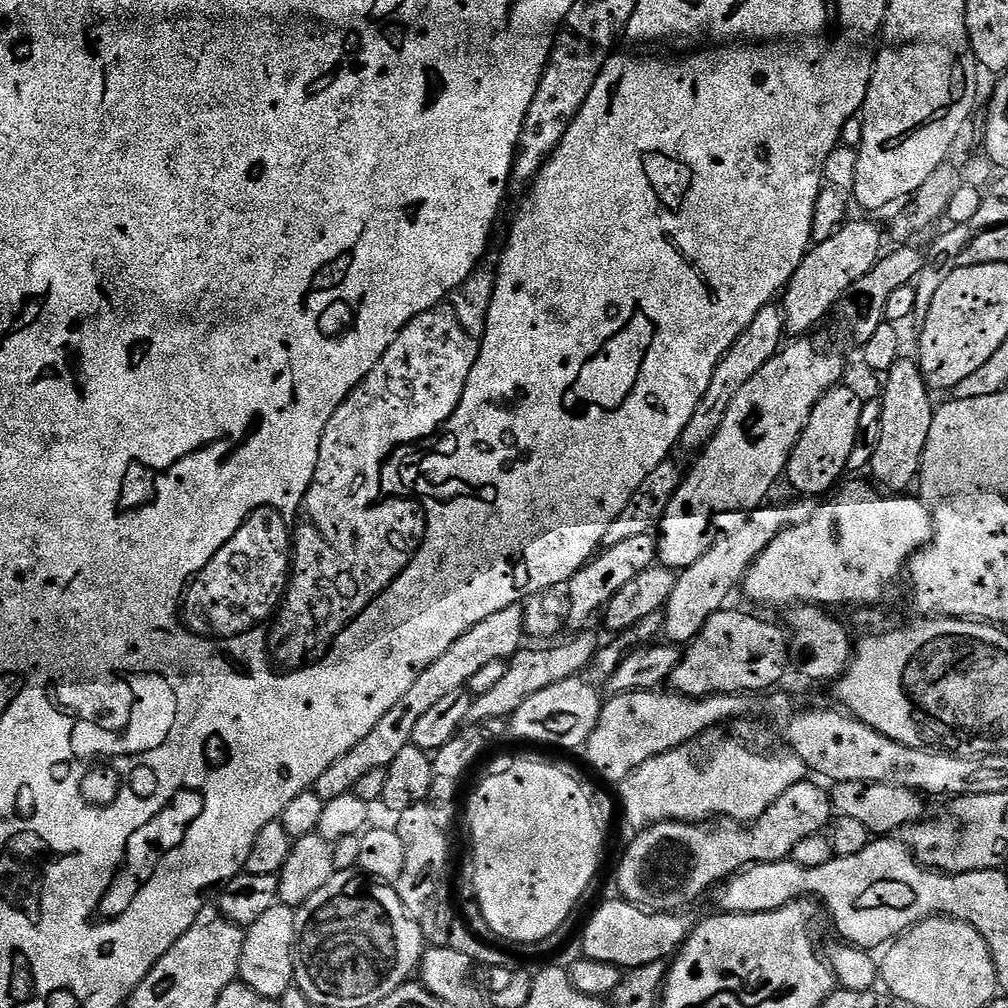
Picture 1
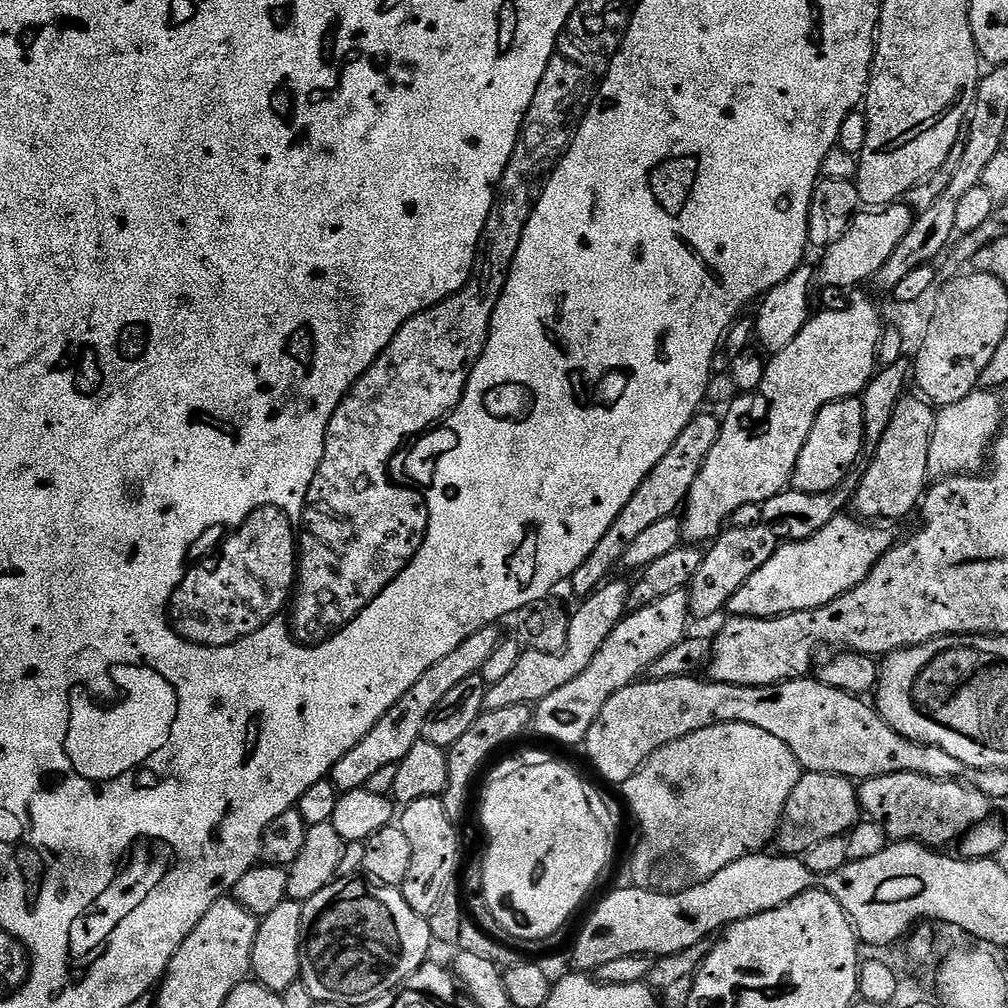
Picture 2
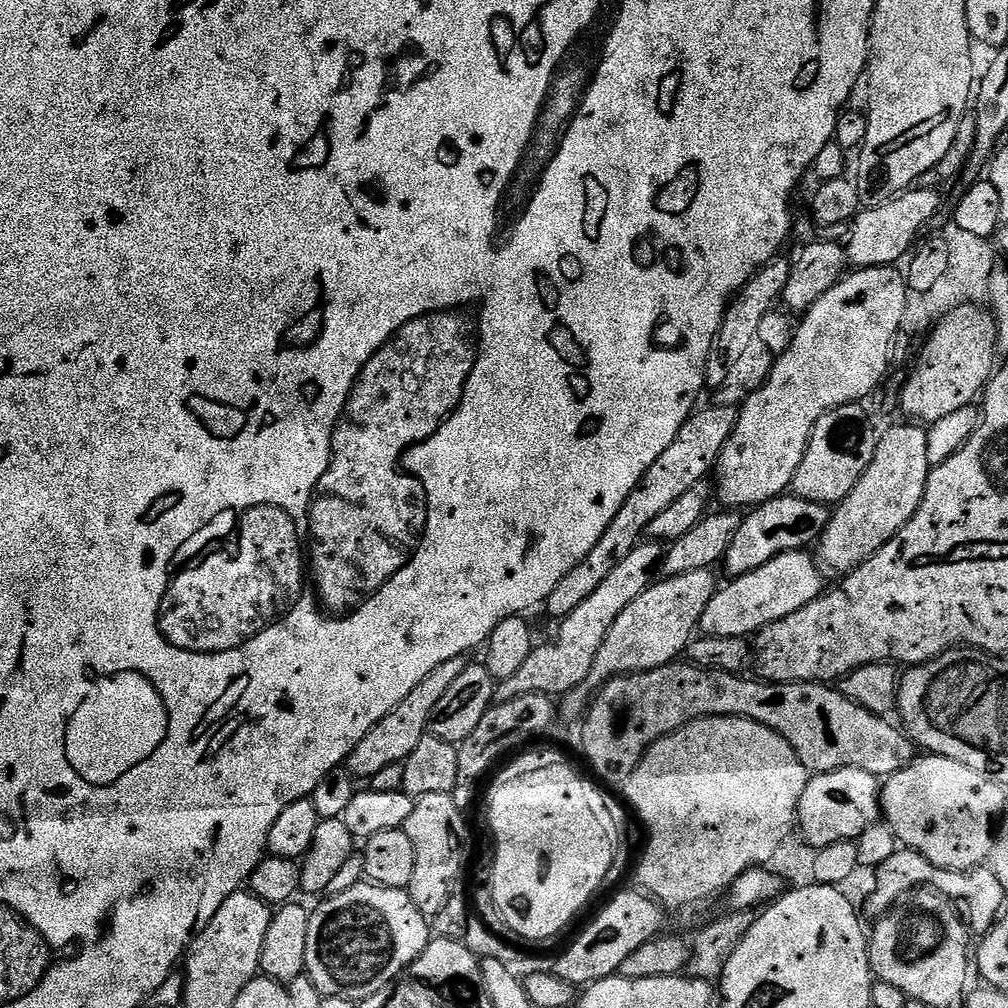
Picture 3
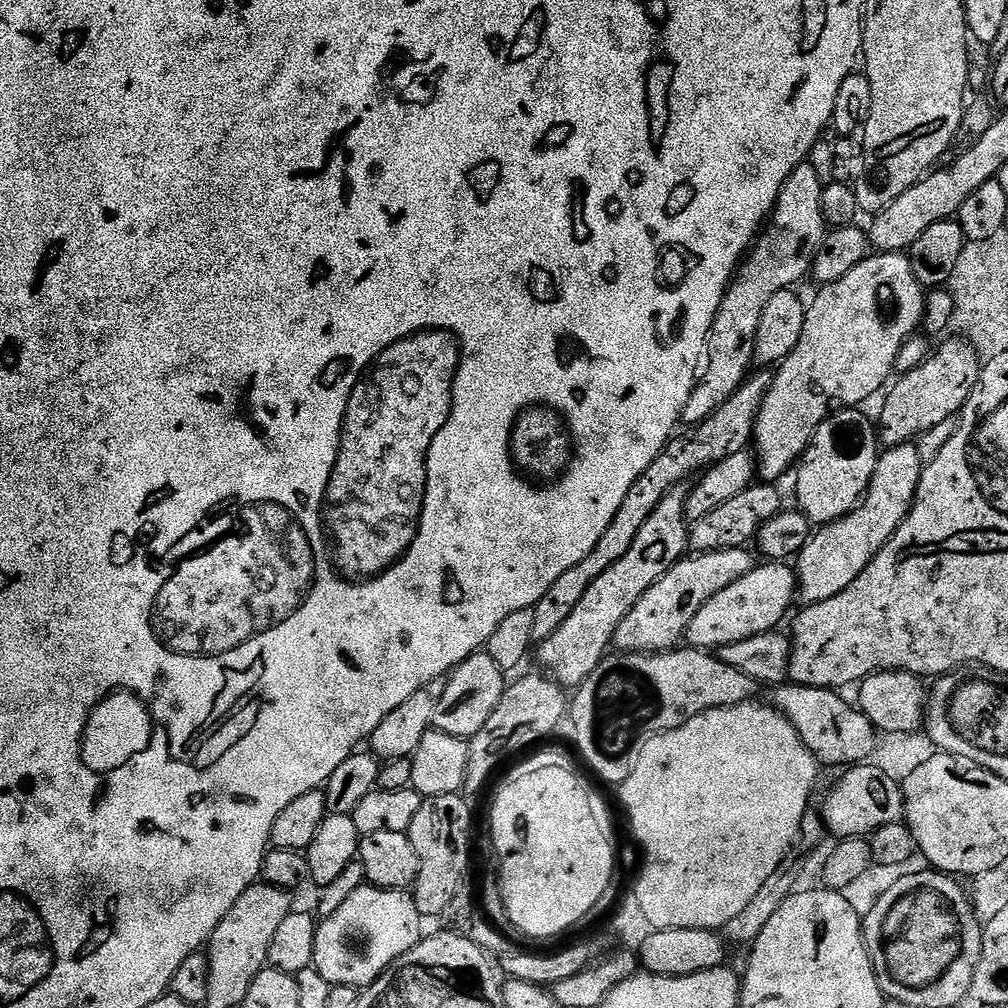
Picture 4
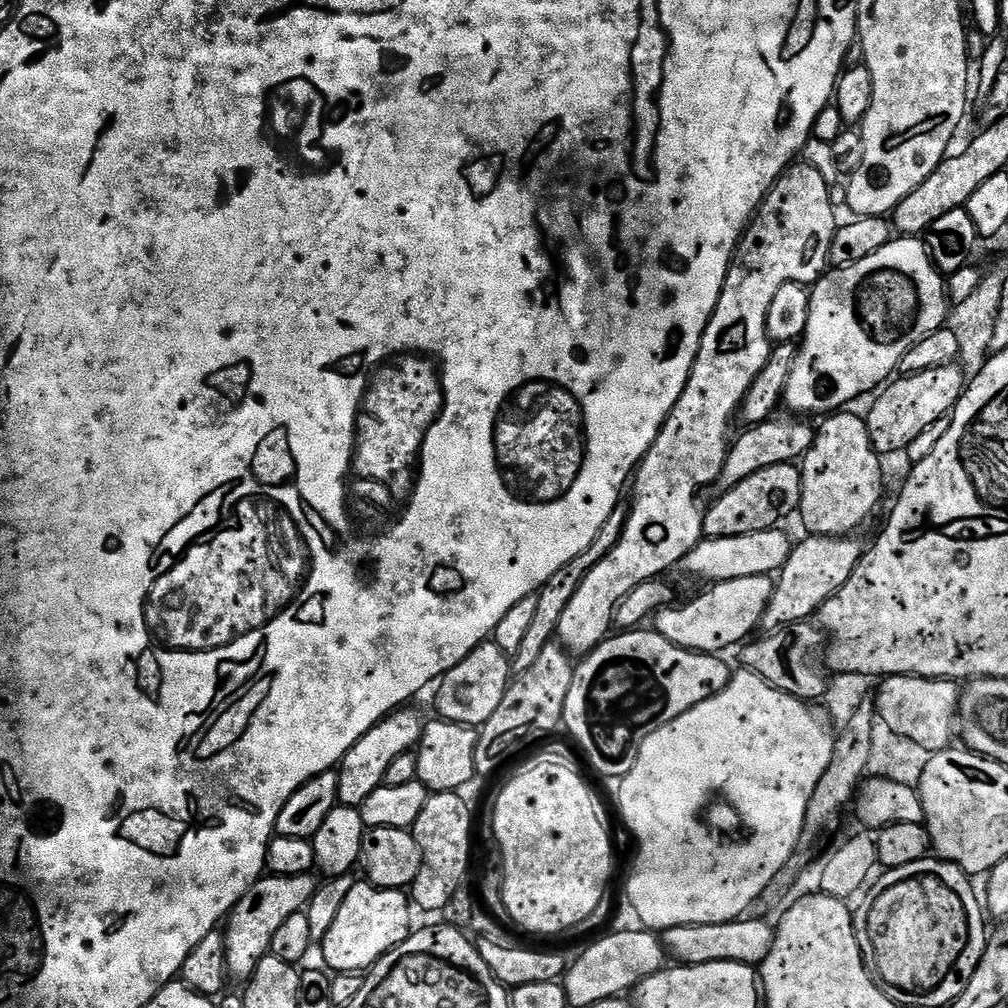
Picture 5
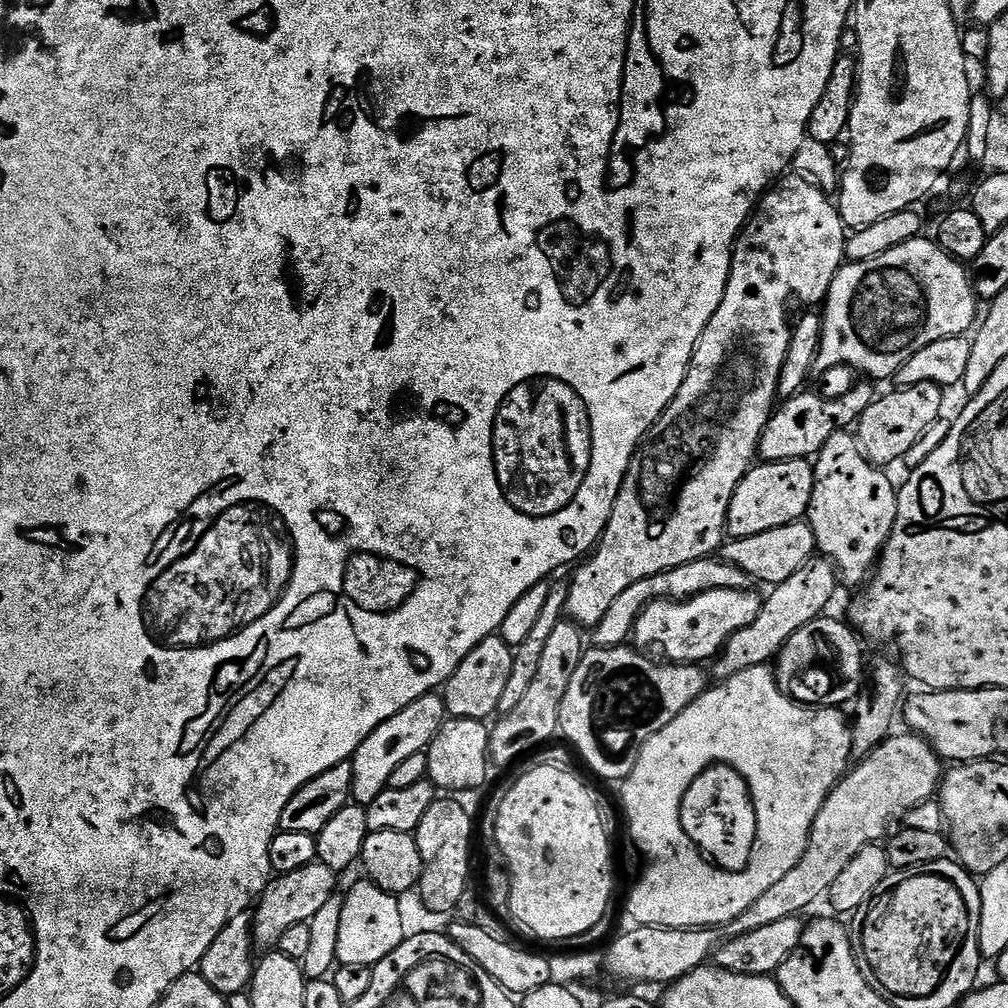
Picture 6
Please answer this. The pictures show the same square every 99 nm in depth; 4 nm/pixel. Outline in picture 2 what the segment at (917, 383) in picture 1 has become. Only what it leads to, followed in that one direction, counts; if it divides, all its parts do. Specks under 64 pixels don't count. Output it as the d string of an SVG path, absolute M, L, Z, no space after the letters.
M911 394L901 399L890 418L890 424L871 456L868 469L854 497L854 512L868 522L892 522L917 511L930 484L928 459L932 431L936 425L933 405Z

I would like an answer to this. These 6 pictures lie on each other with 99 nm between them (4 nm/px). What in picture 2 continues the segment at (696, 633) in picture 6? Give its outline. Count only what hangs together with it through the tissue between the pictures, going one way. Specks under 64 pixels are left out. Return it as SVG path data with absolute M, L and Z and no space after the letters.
M852 514L834 517L818 534L793 544L783 544L766 566L758 566L750 578L728 600L732 616L784 616L788 612L814 610L834 602L842 594L854 590L874 570L882 556L891 550L894 537L888 526L865 522Z

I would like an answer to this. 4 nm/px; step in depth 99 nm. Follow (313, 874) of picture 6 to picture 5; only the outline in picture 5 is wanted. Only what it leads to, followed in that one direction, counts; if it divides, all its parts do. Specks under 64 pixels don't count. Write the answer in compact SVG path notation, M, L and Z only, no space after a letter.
M268 874L257 880L255 886L237 902L227 917L224 938L228 975L233 981L247 982L254 974L258 962L262 962L262 958L269 955L274 934L281 928L282 922L286 922L296 912L307 909L318 889L315 879L317 880L317 877L312 874L306 876Z

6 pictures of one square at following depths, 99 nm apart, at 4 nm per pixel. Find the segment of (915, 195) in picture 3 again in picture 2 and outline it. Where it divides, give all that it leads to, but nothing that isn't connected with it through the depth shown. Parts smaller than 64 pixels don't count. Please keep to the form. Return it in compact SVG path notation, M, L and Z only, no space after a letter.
M904 202L889 204L883 210L864 210L852 216L841 237L823 249L824 261L820 264L820 272L818 268L819 283L821 280L828 288L852 288L855 284L862 283L863 280L871 281L878 274L878 270L882 270L882 266L886 266L886 262L890 258L890 254L894 254L898 242L902 242L902 238L906 238L906 230L910 230L913 219L914 212L912 208Z

